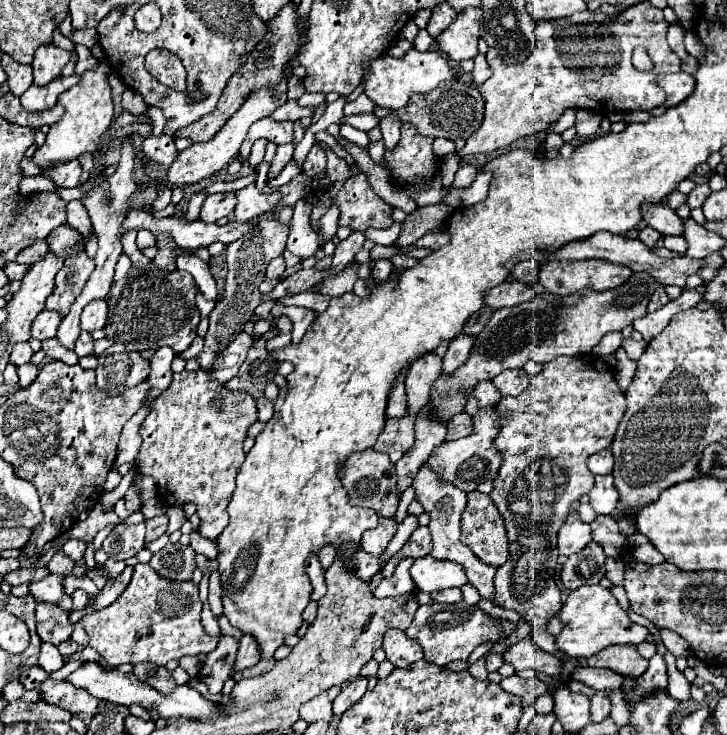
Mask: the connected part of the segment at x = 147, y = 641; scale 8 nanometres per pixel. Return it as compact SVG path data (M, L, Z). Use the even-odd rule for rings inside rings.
M137 563L131 583L121 593L121 597L101 611L87 613L81 623L89 635L87 645L93 647L107 661L107 665L115 667L141 661L165 665L171 659L209 653L215 649L219 639L209 637L203 631L201 607L203 603L199 601L199 589L191 581L167 581L159 577L149 565ZM99 623L109 633L99 633Z

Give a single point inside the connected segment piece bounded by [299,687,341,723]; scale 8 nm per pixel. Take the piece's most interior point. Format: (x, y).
(319, 707)

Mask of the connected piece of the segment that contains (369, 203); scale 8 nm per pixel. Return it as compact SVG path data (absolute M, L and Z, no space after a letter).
M353 175L339 191L339 209L347 209L347 215L339 215L339 227L353 231L365 231L369 227L385 229L393 225L391 205L373 193L365 175Z

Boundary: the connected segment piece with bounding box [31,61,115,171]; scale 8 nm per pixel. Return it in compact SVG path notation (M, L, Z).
M103 61L99 63L97 69L87 71L77 85L73 85L59 97L59 105L63 105L65 113L55 125L51 125L45 137L45 143L37 147L35 155L31 157L33 163L37 163L41 169L47 171L47 169L53 169L57 163L67 163L77 159L83 153L95 153L99 149L101 135L105 133L105 129L109 127L115 115L107 75L109 75L109 65Z

